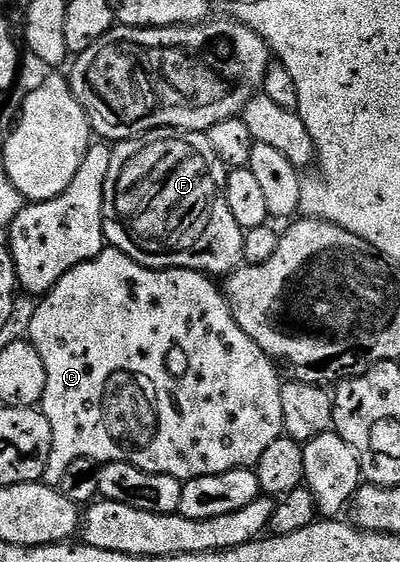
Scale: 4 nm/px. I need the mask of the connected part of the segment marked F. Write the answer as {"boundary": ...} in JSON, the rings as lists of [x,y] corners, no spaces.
{"boundary":[[[181,131],[176,135],[142,135],[132,137],[130,141],[118,141],[112,146],[111,171],[107,171],[105,184],[105,202],[103,203],[103,227],[105,228],[106,242],[112,248],[118,249],[135,263],[148,269],[194,269],[196,273],[206,275],[228,275],[241,268],[245,256],[243,255],[243,239],[245,230],[235,223],[235,215],[231,215],[231,207],[227,207],[227,179],[229,169],[215,155],[215,147],[211,147],[208,136],[201,131]]]}

